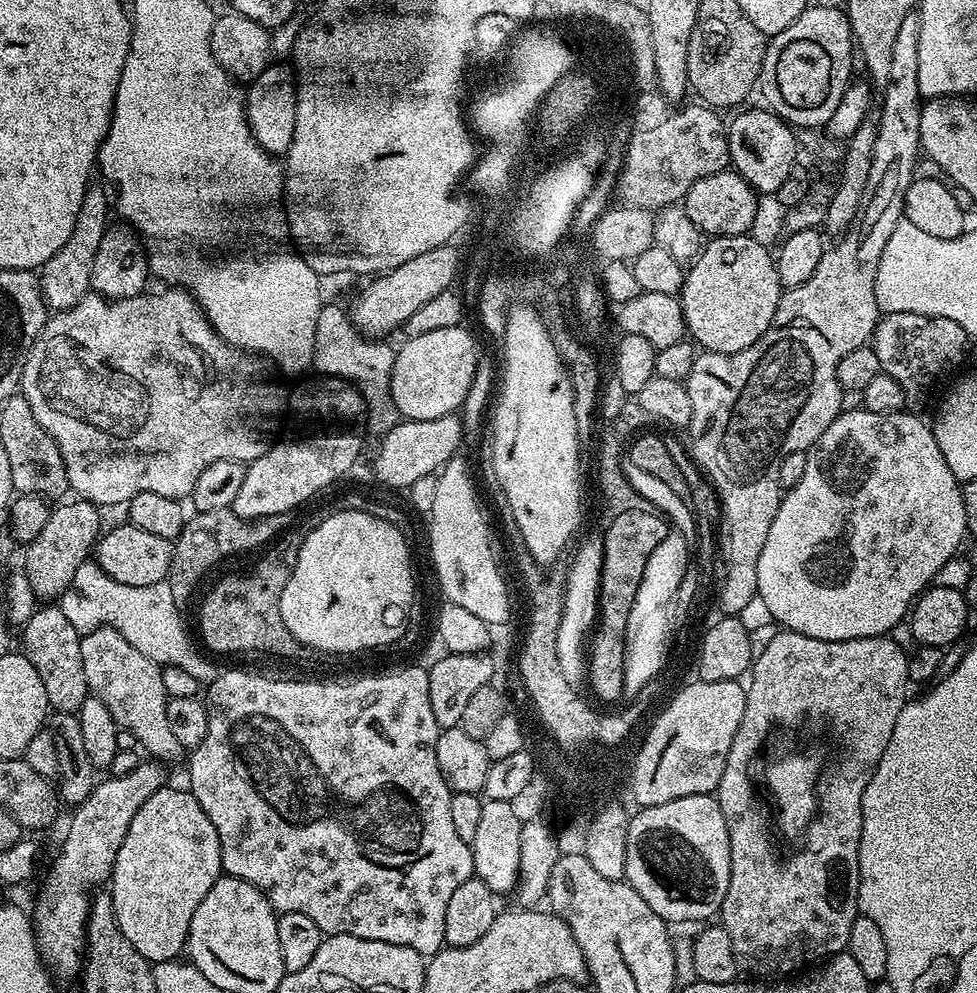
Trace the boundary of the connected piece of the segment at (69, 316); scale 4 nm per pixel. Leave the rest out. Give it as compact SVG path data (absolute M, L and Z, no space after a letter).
M168 286L165 292L145 291L134 298L122 298L121 300L106 300L102 296L89 294L72 308L64 312L57 312L44 323L43 330L38 338L28 349L28 355L24 357L24 368L20 372L19 395L30 402L30 410L34 410L34 418L54 438L58 450L62 454L62 462L66 466L68 486L81 500L88 500L97 506L104 504L127 505L134 494L149 492L150 494L166 494L166 498L191 497L194 490L194 482L198 482L198 474L210 466L215 460L238 460L251 462L267 452L273 443L272 431L276 428L276 419L280 416L280 392L264 380L260 373L261 361L253 353L244 352L241 348L235 348L228 344L219 334L212 329L212 324L204 316L200 305L192 297L191 292L179 287Z

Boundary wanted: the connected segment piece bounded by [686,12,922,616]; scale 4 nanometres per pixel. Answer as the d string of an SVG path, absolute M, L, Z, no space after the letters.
M910 13L902 21L902 26L898 26L898 34L894 41L894 51L890 58L890 78L886 82L886 86L882 89L881 98L878 100L878 108L880 104L880 112L878 111L878 138L874 142L874 154L872 155L872 165L870 166L870 178L868 185L864 191L864 200L860 204L858 214L854 218L854 222L842 235L835 241L836 244L829 247L822 254L822 262L818 262L818 270L814 270L814 274L806 282L802 282L802 286L790 288L780 293L780 301L778 302L778 310L776 316L772 320L772 327L769 328L766 334L762 334L762 338L758 338L758 342L754 342L754 346L746 346L746 350L738 350L734 354L722 354L721 352L706 352L701 351L696 357L694 366L690 370L686 381L688 393L690 394L690 410L692 417L686 429L686 435L692 439L692 456L696 459L696 464L712 479L712 484L716 487L716 496L720 499L720 536L718 535L718 552L722 557L724 555L724 585L720 588L720 612L725 616L740 616L744 611L751 606L752 600L758 596L758 558L762 558L762 546L766 546L766 534L770 534L770 526L774 522L774 514L778 514L778 506L782 499L782 489L778 482L778 470L780 469L780 459L791 452L807 452L809 448L815 444L816 439L826 430L826 426L830 426L830 422L834 422L834 418L841 413L839 403L842 401L844 389L838 383L838 374L836 367L838 362L845 354L850 354L850 350L858 350L865 347L872 339L872 332L876 329L876 323L880 321L881 310L878 302L874 298L874 278L878 272L878 262L882 260L882 250L886 250L886 242L890 242L890 234L894 234L894 230L902 222L904 215L904 195L906 190L913 182L916 168L916 155L921 155L922 149L920 146L920 109L922 107L922 97L918 90L918 26L920 25L920 17L915 13Z

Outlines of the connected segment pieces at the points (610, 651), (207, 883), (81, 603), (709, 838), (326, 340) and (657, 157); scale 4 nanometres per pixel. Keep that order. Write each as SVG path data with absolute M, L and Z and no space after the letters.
M631 512L628 515L616 517L616 523L614 525L608 525L603 529L604 535L604 546L605 546L605 554L604 554L604 568L601 570L601 580L600 580L600 593L598 594L597 606L599 611L596 613L596 622L595 627L592 628L590 633L590 643L586 648L586 667L587 667L587 687L589 689L592 688L592 692L597 696L598 699L601 700L602 705L610 706L606 704L612 704L616 699L621 699L624 696L623 690L623 670L625 667L625 655L626 655L626 624L629 621L630 610L634 609L634 600L638 595L638 588L641 585L642 576L645 573L646 562L650 559L650 554L657 549L658 544L663 541L664 538L668 535L670 531L670 524L664 516L660 517L659 520L656 520L656 516L648 516L648 513L638 513Z
M165 786L146 798L138 814L134 814L130 830L126 830L126 838L122 838L122 846L116 855L110 877L110 911L116 925L120 927L122 934L126 934L126 942L130 942L130 946L134 946L134 950L138 950L138 954L142 954L142 958L153 965L158 965L163 960L177 959L185 951L190 918L194 918L198 902L206 898L210 886L214 886L214 882L222 875L218 834L210 818L206 818L206 810L198 806L191 791L181 788Z
M85 562L78 566L72 584L59 595L58 606L62 614L70 618L70 626L82 634L107 626L118 630L134 650L142 650L142 654L156 664L181 668L201 682L211 682L218 675L218 668L207 660L209 657L203 651L196 652L192 645L180 621L181 609L176 607L167 580L154 586L126 586L122 582L114 582L114 578L107 576L95 562Z
M715 795L674 798L674 802L640 808L637 813L628 821L624 880L666 922L675 925L687 920L711 921L708 919L719 913L730 886L730 834L726 834L726 818L722 818Z
M321 303L318 310L318 326L314 326L314 354L312 355L312 368L317 373L325 376L334 376L338 380L346 380L353 384L362 394L364 399L364 414L366 417L366 428L373 437L385 436L394 426L399 424L402 417L398 406L394 406L394 394L390 390L390 378L394 370L394 358L396 348L388 345L389 341L384 338L365 338L357 332L352 325L352 317L347 311L344 312L336 304Z
M695 102L695 103L696 104L685 103L683 106L680 106L680 107L685 106L685 108L680 108L680 109L677 110L677 112L676 112L676 109L675 109L675 111L673 111L666 118L665 122L663 122L663 123L661 123L661 125L659 125L659 127L652 127L651 130L642 130L641 132L633 131L633 134L629 138L628 143L627 143L627 148L626 148L625 154L624 154L624 164L621 166L621 170L620 170L620 173L619 173L619 183L618 183L618 196L621 196L621 198L624 199L624 200L621 200L621 201L623 201L623 203L625 205L627 205L627 207L629 207L629 208L646 208L646 209L649 209L649 210L663 210L663 209L667 208L669 205L679 205L681 203L681 201L683 201L683 198L684 198L685 194L688 193L688 191L690 190L690 186L694 186L694 182L698 182L698 178L706 178L710 174L714 174L715 172L725 171L725 169L727 169L729 167L730 161L729 161L729 158L728 158L728 130L727 130L727 127L726 127L726 120L723 120L723 118L720 117L720 116L723 116L723 115L721 115L721 113L719 111L717 111L717 109L710 108L710 107L708 107L707 104L705 104L703 102Z

